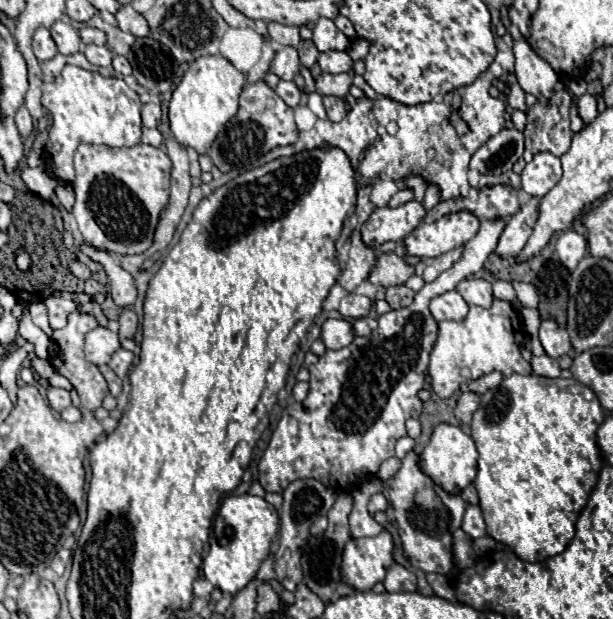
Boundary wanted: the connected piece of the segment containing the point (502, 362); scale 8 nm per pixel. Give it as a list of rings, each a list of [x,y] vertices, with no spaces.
[[[494,300],[490,308],[470,306],[470,312],[462,322],[444,320],[438,328],[438,340],[430,354],[428,374],[432,378],[430,386],[434,394],[440,398],[450,398],[460,390],[462,382],[468,384],[492,370],[498,370],[504,376],[532,374],[530,362],[526,362],[521,354],[523,332],[518,312],[504,300]]]

